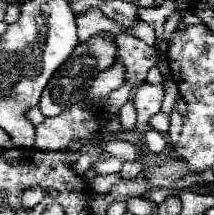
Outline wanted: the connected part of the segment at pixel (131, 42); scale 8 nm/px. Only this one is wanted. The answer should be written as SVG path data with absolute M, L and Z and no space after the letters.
M125 34L115 36L115 44L121 48L121 60L125 62L127 68L127 82L131 82L133 86L145 82L149 68L155 66L157 60L155 48L147 46L143 40L135 36Z

